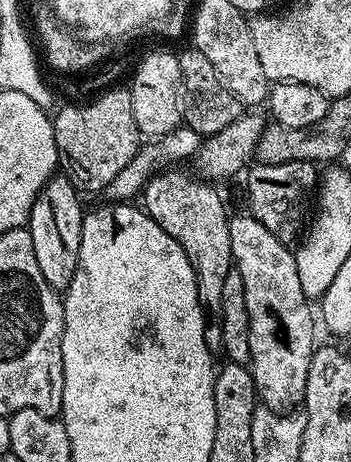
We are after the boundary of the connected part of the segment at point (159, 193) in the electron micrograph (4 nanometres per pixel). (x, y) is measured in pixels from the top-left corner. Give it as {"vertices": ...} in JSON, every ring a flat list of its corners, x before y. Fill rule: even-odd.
{"vertices":[[165,169,152,176,142,192,142,207,174,241,178,241,178,245,182,245,182,253,186,253,196,274,200,304,209,316,216,317,220,314,226,273,234,270,228,224,230,211,224,208,224,199,212,188,215,186,211,182,197,177,191,170,180,170,184,169]]}

